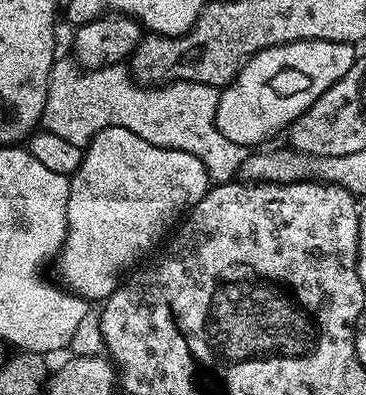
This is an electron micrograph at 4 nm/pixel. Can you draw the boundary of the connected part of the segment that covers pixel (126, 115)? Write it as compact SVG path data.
M57 59L48 79L48 93L44 107L43 131L58 134L66 142L86 146L102 130L122 126L130 134L138 134L154 146L182 150L194 154L206 166L213 185L235 181L242 162L250 155L242 144L230 142L216 125L216 107L220 101L217 89L174 80L159 86L145 86L132 79L132 73L123 63L107 64L105 68L82 68L75 59Z

